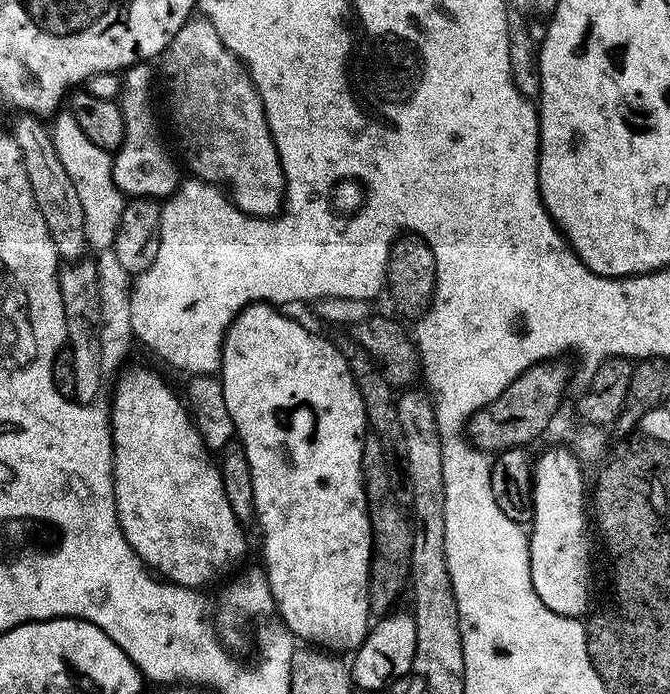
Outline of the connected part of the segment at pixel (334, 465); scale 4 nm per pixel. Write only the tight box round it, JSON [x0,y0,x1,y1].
[218,302,372,654]

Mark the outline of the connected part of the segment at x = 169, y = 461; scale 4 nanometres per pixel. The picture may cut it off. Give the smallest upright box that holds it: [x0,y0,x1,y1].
[110,368,248,589]

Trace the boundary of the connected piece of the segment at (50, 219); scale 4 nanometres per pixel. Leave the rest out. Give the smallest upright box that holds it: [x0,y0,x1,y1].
[12,113,88,262]

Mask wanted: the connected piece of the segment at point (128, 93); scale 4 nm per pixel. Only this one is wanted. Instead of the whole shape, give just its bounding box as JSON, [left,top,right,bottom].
[112,62,182,198]

